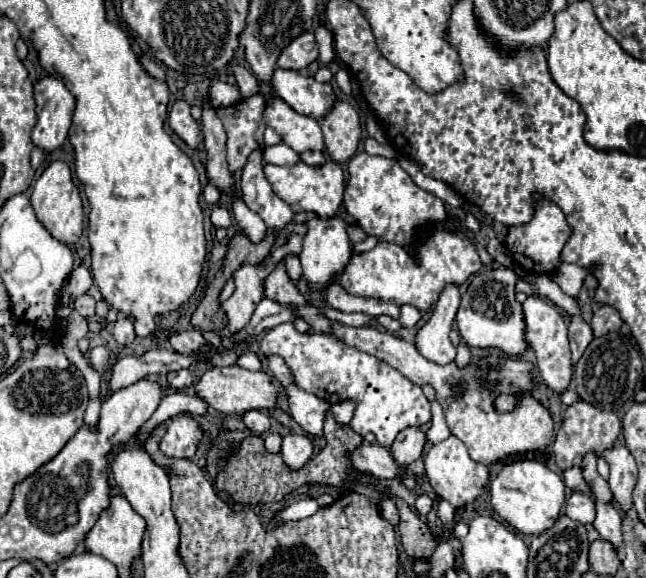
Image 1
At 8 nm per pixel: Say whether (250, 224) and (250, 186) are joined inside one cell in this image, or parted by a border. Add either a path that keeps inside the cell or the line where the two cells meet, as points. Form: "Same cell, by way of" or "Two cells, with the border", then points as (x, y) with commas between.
Two cells, with the border (238, 193), (242, 196), (247, 207), (255, 211), (263, 219), (268, 230)

